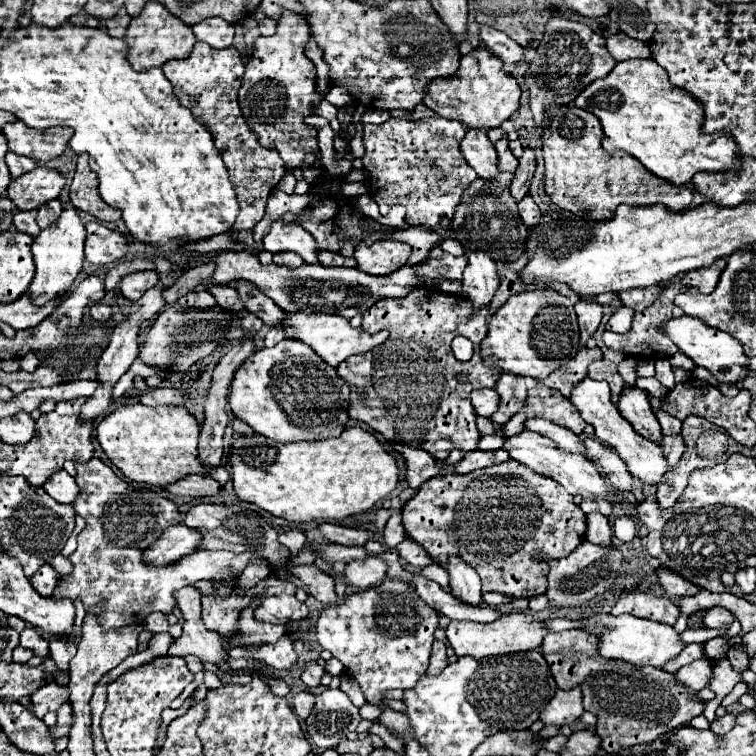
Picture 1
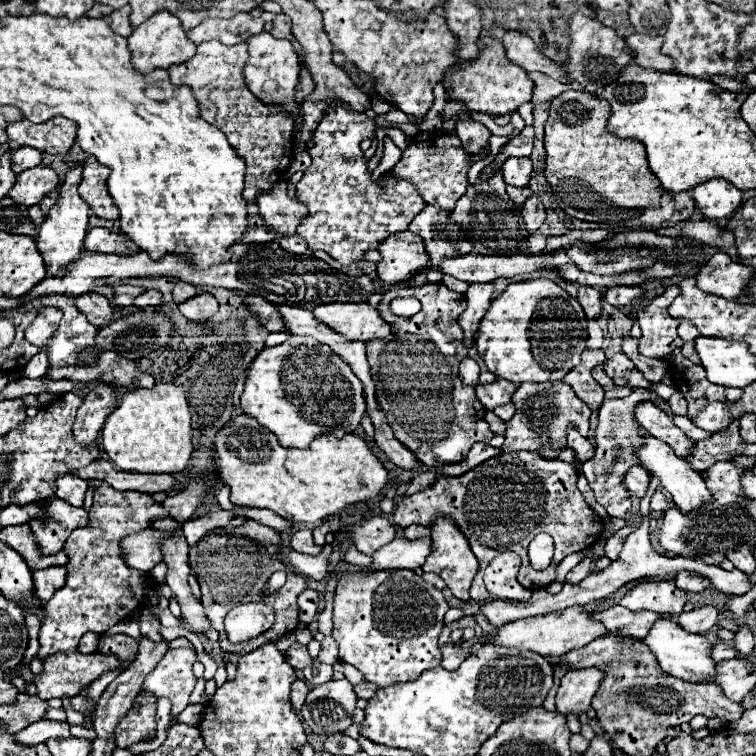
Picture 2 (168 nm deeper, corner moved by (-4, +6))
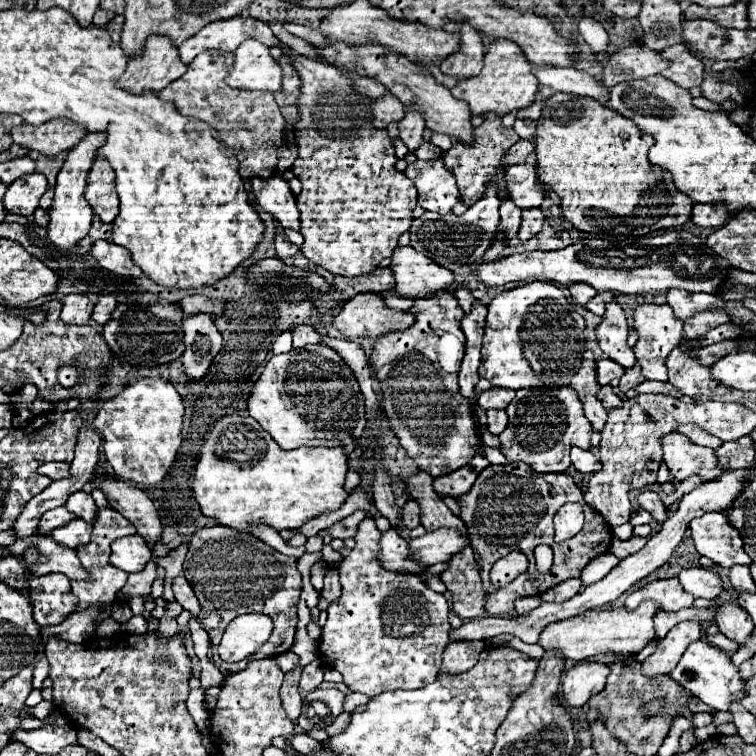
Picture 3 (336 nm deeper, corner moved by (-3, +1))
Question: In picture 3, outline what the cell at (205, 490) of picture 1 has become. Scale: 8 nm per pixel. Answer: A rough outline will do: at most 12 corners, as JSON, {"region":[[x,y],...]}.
{"region":[[44,463],[38,469],[50,479],[66,479],[68,463]]}

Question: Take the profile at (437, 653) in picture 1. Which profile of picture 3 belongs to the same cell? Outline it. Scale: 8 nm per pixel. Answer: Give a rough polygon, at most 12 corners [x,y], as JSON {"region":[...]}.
{"region":[[450,641],[440,671],[472,669],[484,641]]}

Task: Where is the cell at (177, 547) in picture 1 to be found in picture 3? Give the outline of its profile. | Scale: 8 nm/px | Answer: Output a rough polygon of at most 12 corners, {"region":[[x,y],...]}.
{"region":[[140,535],[112,543],[110,563],[142,571],[152,557]]}

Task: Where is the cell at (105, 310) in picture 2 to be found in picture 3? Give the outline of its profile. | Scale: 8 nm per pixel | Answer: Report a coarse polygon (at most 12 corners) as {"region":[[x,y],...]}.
{"region":[[66,295],[60,319],[74,325],[92,321],[86,295]]}

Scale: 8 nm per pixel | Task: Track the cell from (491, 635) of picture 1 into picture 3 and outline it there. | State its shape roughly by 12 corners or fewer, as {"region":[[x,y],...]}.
{"region":[[644,601],[590,609],[544,627],[537,644],[564,659],[640,653],[654,641]]}

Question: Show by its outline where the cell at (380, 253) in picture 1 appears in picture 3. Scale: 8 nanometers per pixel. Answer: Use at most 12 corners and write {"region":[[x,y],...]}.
{"region":[[410,245],[394,249],[392,289],[428,297],[454,281]]}

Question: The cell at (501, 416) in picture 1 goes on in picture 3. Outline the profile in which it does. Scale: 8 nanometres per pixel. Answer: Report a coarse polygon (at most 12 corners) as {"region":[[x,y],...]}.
{"region":[[506,411],[488,413],[488,431],[500,435],[508,425]]}

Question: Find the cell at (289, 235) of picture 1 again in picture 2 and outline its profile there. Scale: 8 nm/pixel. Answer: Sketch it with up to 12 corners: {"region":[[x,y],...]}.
{"region":[[287,182],[259,196],[265,224],[295,234],[307,206],[287,194]]}

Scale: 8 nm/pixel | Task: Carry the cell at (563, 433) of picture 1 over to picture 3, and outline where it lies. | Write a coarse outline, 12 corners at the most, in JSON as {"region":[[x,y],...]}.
{"region":[[572,449],[572,467],[580,473],[598,471],[592,451]]}

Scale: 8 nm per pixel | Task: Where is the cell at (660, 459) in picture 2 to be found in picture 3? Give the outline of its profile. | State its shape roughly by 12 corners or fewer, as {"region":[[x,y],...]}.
{"region":[[724,513],[688,527],[700,555],[726,569],[750,565],[742,537]]}

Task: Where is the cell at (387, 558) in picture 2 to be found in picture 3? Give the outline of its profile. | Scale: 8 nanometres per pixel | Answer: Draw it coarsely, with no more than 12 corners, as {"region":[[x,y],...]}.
{"region":[[458,531],[424,533],[408,543],[410,559],[436,565],[468,539]]}

